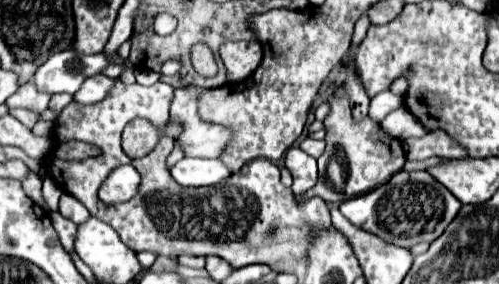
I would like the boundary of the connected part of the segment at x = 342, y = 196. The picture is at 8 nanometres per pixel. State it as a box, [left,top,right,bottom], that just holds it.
[300,87,406,203]

